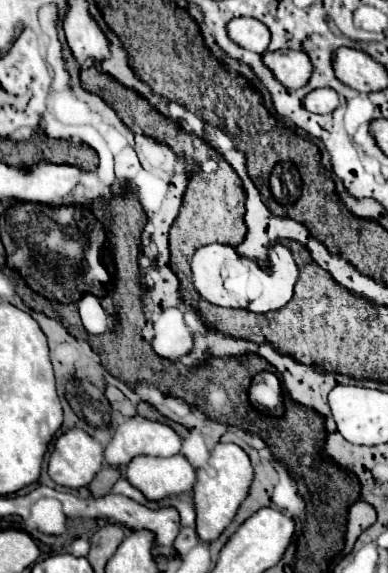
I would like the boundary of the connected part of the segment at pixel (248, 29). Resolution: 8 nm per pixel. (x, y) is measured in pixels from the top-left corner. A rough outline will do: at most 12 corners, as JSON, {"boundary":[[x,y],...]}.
{"boundary":[[251,17],[227,23],[227,35],[243,49],[263,53],[269,29]]}

